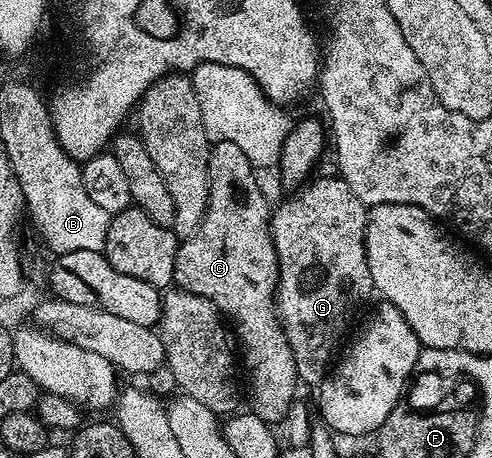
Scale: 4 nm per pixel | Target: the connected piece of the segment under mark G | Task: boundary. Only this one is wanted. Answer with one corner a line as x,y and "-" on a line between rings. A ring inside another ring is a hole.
338,176
308,181
292,194
295,194
292,198
274,207
271,216
271,243
275,246
275,261
279,263
275,305
279,311
279,323
283,325
293,352
295,377
300,383
308,382
311,388
315,388
328,377
333,362
331,353
339,337
346,332
355,309
373,294
371,269
365,252
368,207
353,196
353,188

